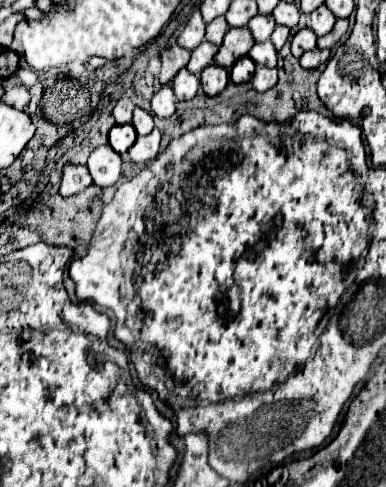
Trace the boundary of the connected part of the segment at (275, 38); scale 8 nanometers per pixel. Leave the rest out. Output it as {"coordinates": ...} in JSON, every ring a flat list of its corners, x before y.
{"coordinates":[[275,27,273,35,271,35,271,41,273,41,273,45,275,45,275,49,277,49,277,51,285,45,285,41,287,41,289,33,291,33,291,29,289,29,289,27]]}

